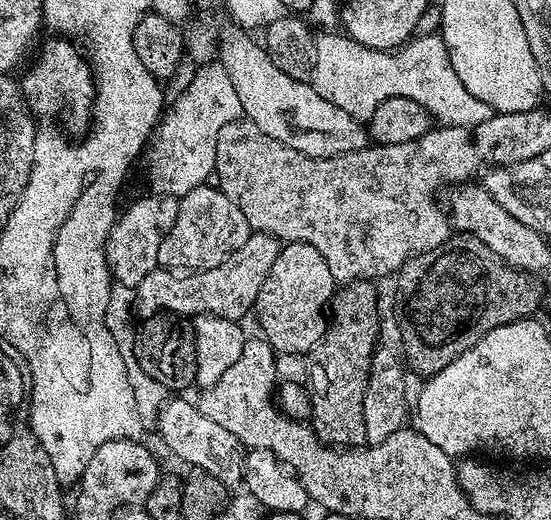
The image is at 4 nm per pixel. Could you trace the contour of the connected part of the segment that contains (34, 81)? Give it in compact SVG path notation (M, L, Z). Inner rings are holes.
M54 38L44 44L40 57L32 64L32 69L22 79L24 100L37 117L56 116L67 104L72 104L72 128L76 134L89 131L92 119L92 105L96 98L96 82L92 69L81 49L75 48L68 38Z

